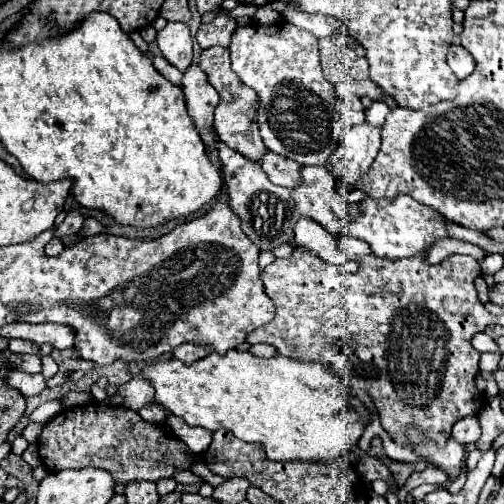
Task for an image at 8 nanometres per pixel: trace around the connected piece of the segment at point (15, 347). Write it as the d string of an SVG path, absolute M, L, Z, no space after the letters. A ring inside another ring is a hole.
M11 339L8 345L8 349L13 353L37 356L40 356L39 347L37 343L23 339Z

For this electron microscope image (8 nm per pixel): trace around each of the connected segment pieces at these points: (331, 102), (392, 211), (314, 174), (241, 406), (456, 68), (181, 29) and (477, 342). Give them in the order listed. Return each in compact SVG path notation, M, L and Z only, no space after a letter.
M285 21L275 25L249 23L233 33L229 51L231 69L259 97L257 123L265 147L299 165L327 165L343 133L339 133L335 109L337 93L321 73L317 39Z
M397 195L395 199L373 199L373 197L363 197L359 203L359 213L353 217L353 221L345 227L343 235L355 237L365 241L373 255L381 259L407 259L415 255L427 255L429 249L439 241L449 237L447 221L439 211L433 207L425 207L411 199L411 195Z
M324 166L301 169L301 183L291 189L295 209L321 223L331 235L339 237L339 227L347 223L347 203L335 191L335 179Z
M231 349L225 355L213 351L205 359L199 359L191 365L185 365L175 357L167 361L151 361L139 371L137 377L149 381L155 389L155 401L169 413L181 417L185 423L205 427L209 431L217 431L223 427L247 443L263 443L267 459L273 461L329 463L343 451L353 449L365 429L365 423L361 423L361 417L355 411L345 413L345 397L351 391L321 363L305 363L281 355L263 359L253 355L251 351Z
M453 45L449 51L447 51L447 63L451 67L451 71L459 77L459 79L465 79L473 73L475 69L475 61L471 57L469 51L465 51L461 45Z
M167 23L165 29L157 33L157 45L163 57L185 71L193 59L193 37L187 23Z
M479 333L479 335L475 335L475 339L473 339L473 347L475 347L479 353L483 353L483 351L491 351L491 353L499 351L497 343L495 343L487 333Z

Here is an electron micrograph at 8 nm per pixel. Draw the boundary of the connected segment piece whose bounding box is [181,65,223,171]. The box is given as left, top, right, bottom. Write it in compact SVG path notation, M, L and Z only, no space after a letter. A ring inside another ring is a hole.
M191 65L185 71L183 81L181 81L181 89L183 89L185 101L187 101L189 117L193 119L193 123L195 123L195 127L207 147L207 155L211 157L213 163L219 165L219 171L223 171L223 165L221 165L221 159L217 153L219 139L213 129L213 111L219 105L217 91L209 85L207 75L195 65Z

